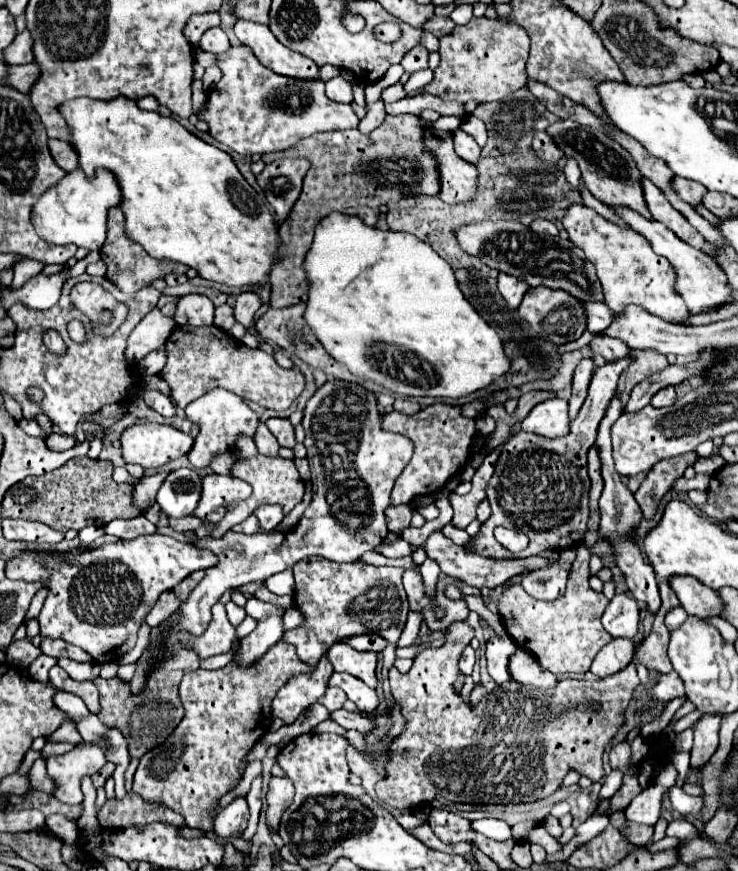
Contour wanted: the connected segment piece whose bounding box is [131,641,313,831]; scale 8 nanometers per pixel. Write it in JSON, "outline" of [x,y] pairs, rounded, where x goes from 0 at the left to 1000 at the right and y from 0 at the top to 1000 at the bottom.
{"outline":[[[383,736],[373,738],[337,768],[308,763],[297,770],[267,768],[253,773],[243,786],[251,823],[221,855],[191,869],[178,910],[234,929],[251,938],[256,949],[283,954],[297,915],[324,899],[332,867],[367,832],[367,805],[373,796],[392,777],[419,773],[424,773],[424,766],[411,761],[400,752],[400,745]]]}

